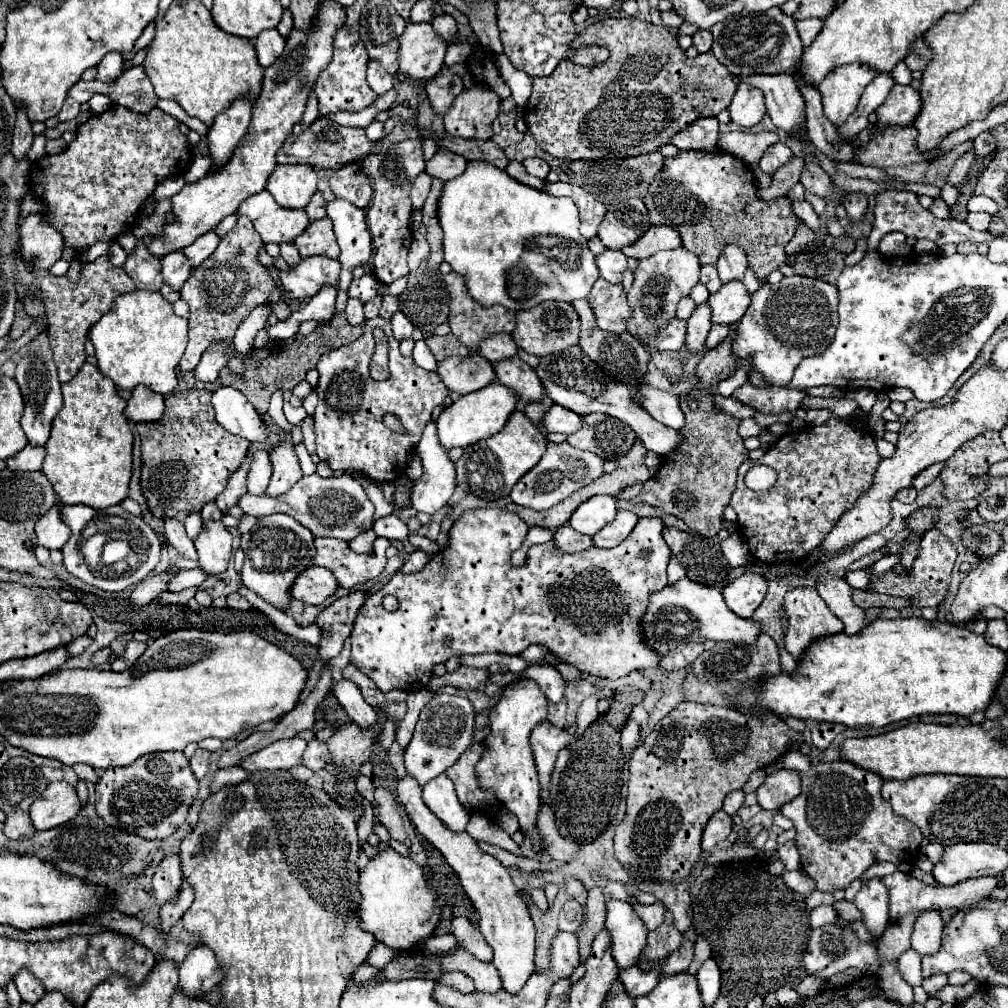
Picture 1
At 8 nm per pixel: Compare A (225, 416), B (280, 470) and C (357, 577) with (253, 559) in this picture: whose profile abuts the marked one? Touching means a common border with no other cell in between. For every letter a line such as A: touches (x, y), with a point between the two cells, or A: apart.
A: apart
B: apart
C: touches (315, 551)

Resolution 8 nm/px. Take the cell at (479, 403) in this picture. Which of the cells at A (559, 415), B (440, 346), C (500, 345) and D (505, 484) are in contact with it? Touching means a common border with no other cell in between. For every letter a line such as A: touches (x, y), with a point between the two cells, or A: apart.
A: apart
B: apart
C: apart
D: touches (495, 433)

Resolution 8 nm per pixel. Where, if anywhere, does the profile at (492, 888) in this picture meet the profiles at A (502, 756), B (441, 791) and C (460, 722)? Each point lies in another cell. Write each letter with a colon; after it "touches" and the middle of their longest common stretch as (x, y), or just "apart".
A: apart
B: touches (437, 816)
C: touches (415, 780)

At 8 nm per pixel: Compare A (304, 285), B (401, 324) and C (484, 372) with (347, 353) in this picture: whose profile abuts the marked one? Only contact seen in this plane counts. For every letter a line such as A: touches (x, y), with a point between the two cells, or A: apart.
A: apart
B: touches (392, 332)
C: touches (441, 381)

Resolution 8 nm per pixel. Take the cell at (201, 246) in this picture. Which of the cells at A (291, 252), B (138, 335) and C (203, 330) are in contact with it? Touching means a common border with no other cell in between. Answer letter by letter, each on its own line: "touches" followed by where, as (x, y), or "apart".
A: apart
B: apart
C: touches (209, 255)

